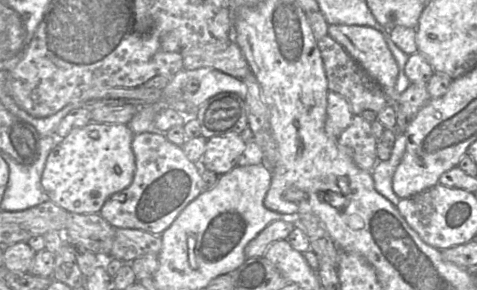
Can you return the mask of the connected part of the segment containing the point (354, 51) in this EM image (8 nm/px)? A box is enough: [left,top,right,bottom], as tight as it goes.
[328,25,398,103]

